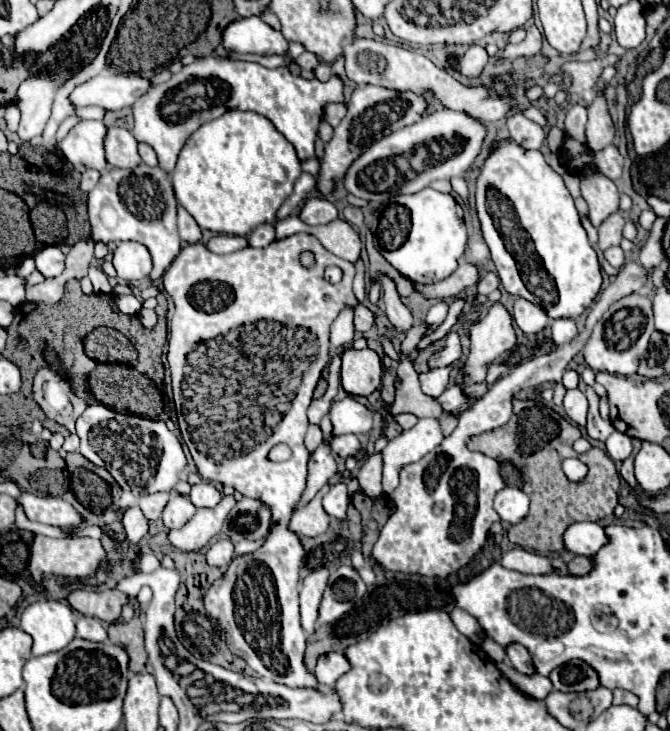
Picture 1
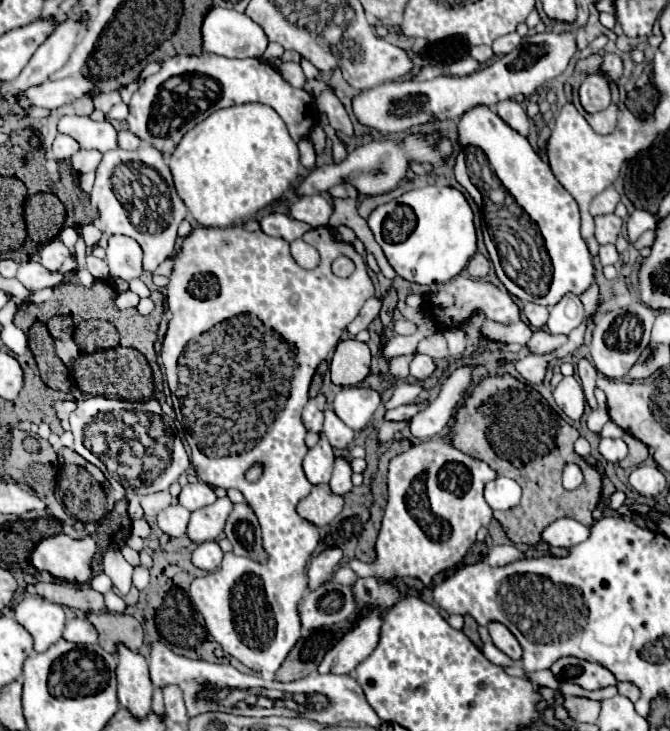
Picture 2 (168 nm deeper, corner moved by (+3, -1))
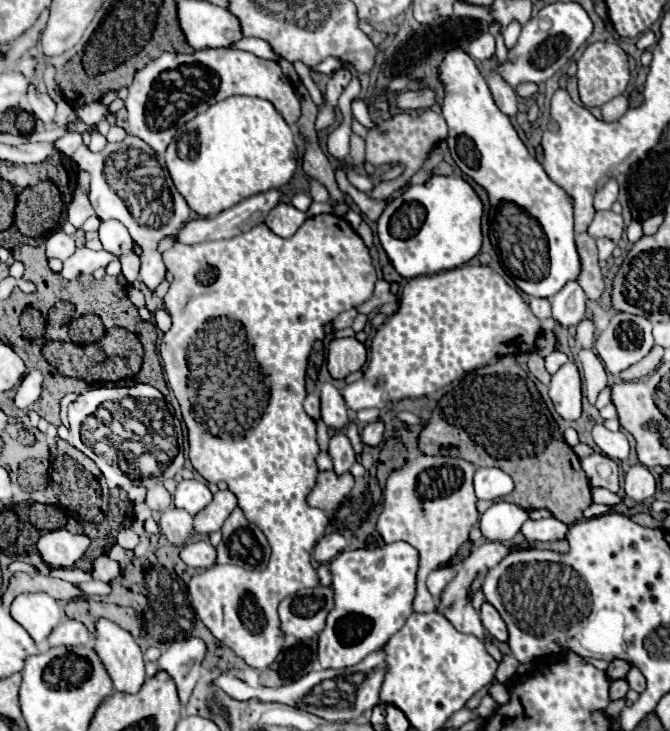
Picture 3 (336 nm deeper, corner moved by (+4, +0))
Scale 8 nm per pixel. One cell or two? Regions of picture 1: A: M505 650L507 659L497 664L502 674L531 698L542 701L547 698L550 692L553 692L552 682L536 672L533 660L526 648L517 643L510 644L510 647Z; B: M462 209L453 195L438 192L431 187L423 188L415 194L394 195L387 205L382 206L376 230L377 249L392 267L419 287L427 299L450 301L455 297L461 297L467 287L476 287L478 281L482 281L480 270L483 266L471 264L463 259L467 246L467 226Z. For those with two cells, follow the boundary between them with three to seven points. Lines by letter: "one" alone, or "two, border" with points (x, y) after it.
A: two, border (505, 660), (525, 675), (536, 673)
B: two, border (462, 259), (458, 262), (454, 271), (443, 279), (418, 286)

